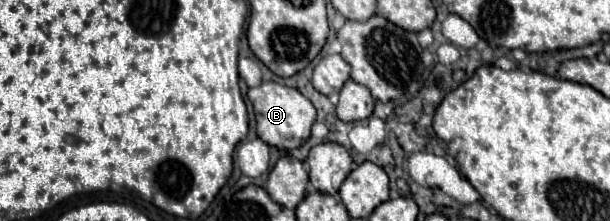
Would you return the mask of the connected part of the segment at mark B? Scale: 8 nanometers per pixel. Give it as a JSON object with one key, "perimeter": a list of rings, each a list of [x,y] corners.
{"perimeter":[[[266,81],[258,87],[252,87],[248,91],[248,99],[252,101],[256,111],[256,131],[262,141],[284,151],[302,147],[308,141],[310,129],[316,121],[316,109],[298,89],[280,85],[276,81]]]}

